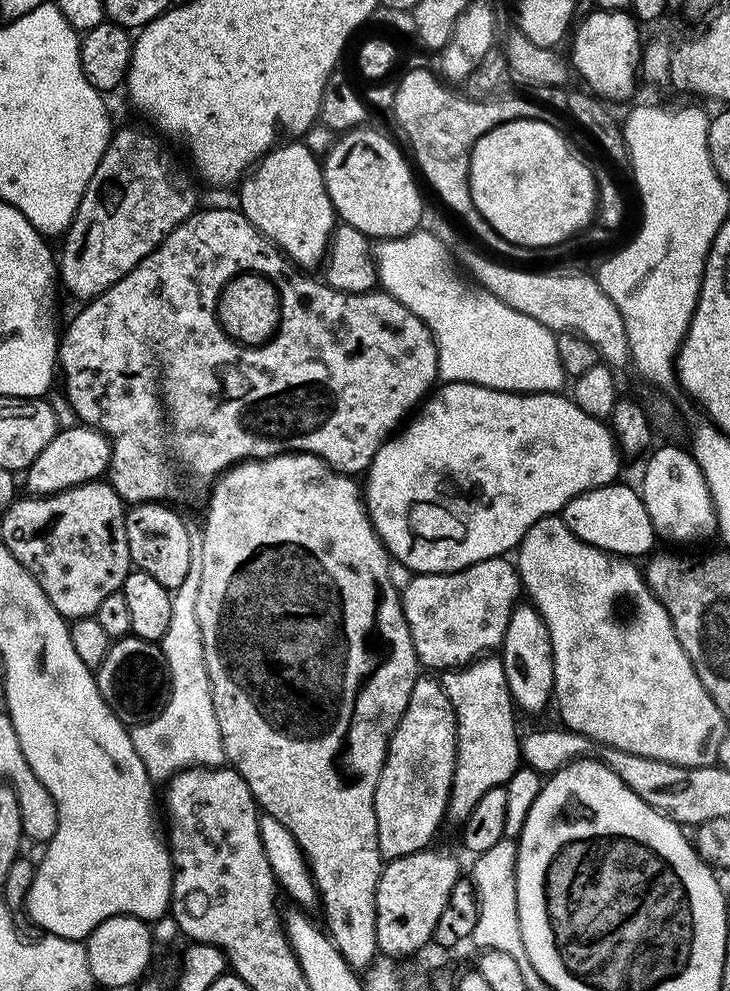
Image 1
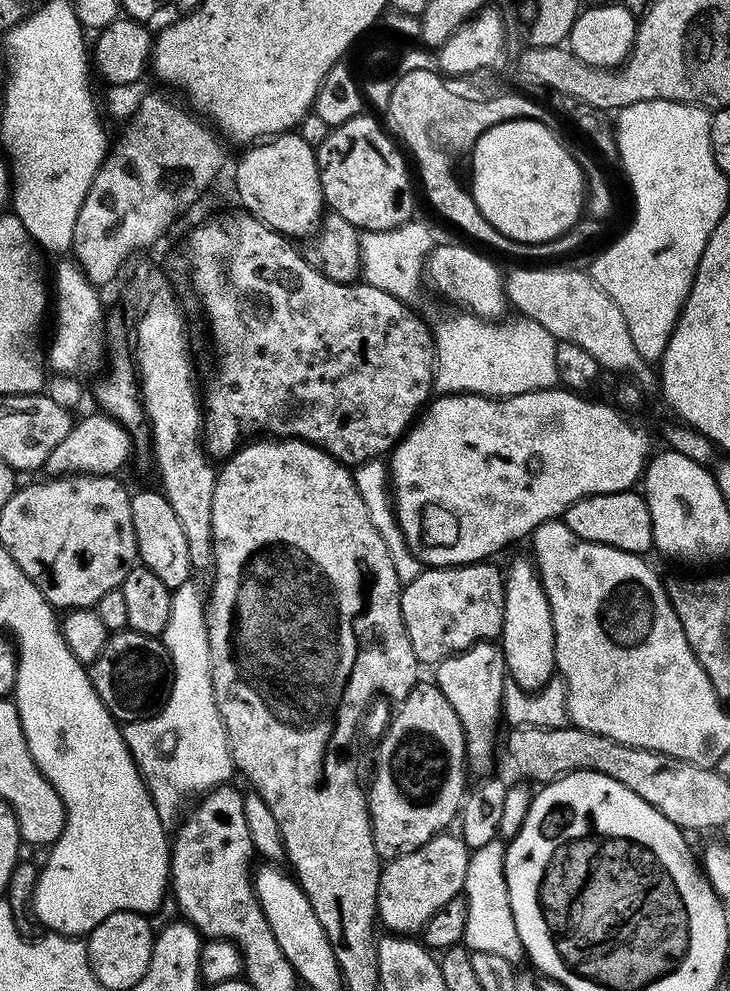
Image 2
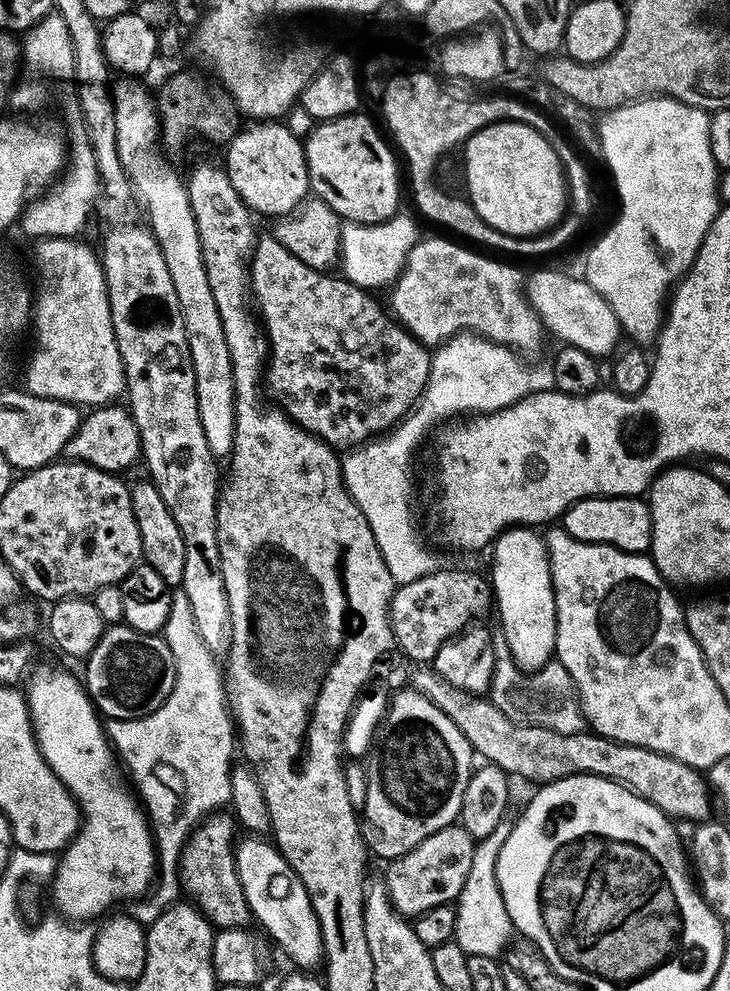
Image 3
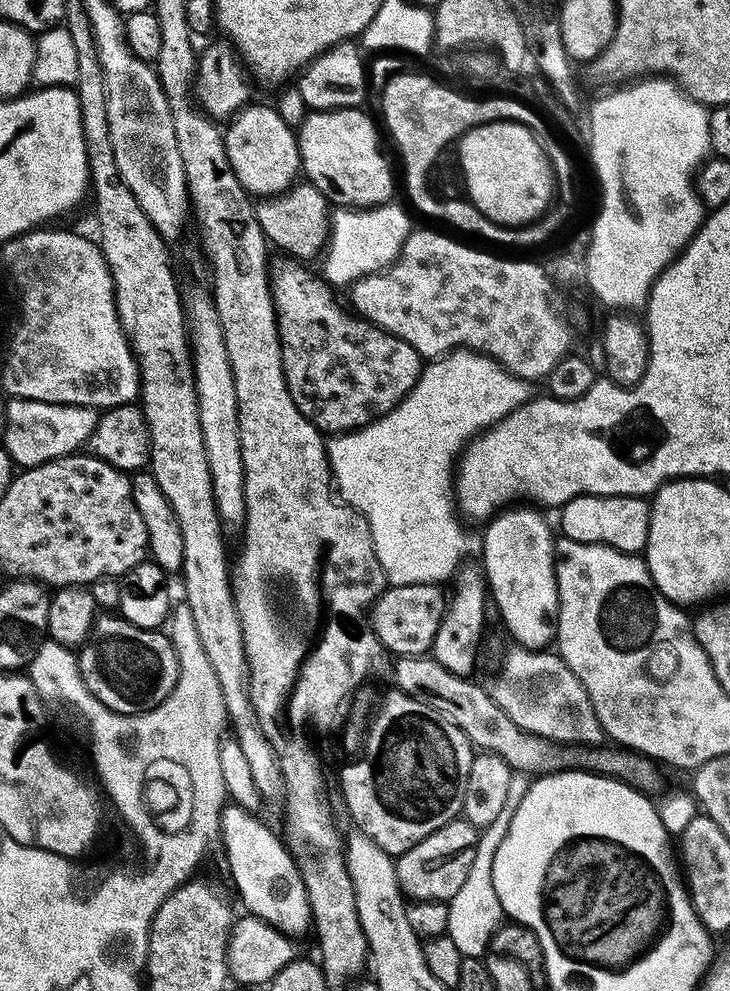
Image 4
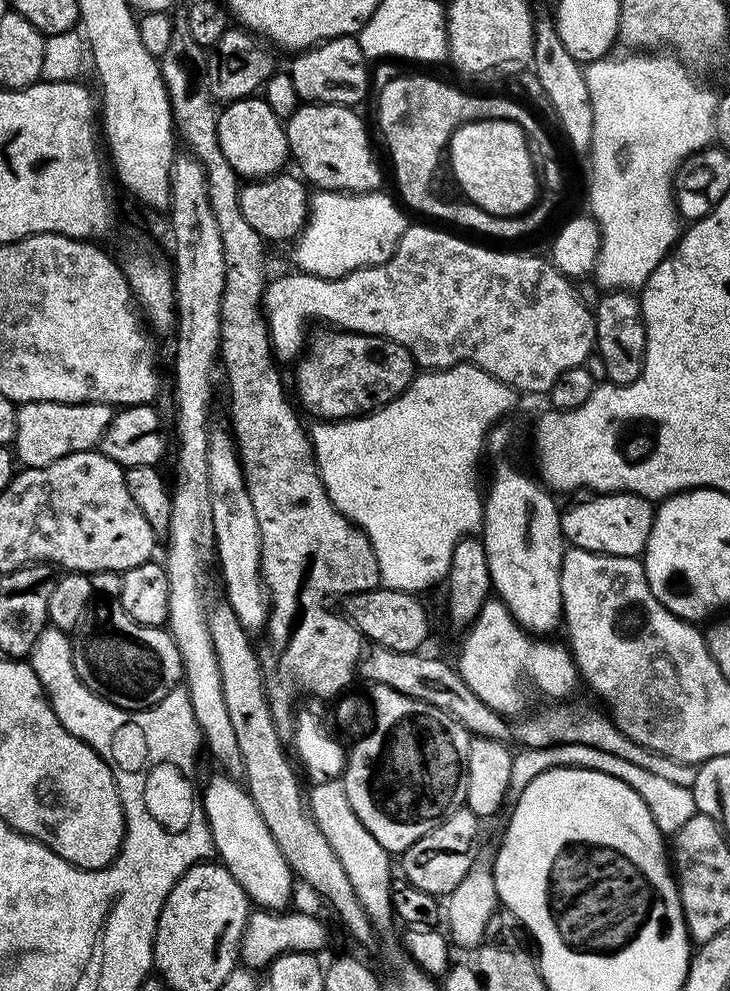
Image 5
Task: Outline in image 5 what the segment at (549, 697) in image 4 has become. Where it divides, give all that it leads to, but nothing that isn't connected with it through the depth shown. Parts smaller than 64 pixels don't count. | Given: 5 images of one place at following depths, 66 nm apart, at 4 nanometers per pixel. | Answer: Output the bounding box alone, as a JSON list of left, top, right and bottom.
[514,704,697,788]

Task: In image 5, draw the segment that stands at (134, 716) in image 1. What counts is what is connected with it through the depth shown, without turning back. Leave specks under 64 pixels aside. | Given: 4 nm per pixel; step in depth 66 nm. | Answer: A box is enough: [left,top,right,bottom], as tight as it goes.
[72,602,184,714]

